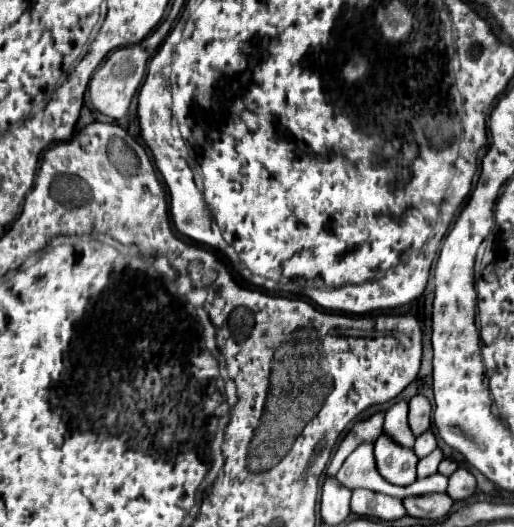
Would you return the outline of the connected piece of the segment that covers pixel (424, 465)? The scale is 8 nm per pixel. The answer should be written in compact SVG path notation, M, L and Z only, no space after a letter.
M437 448L429 456L421 458L417 464L417 478L427 478L431 474L437 474L437 466L443 460L443 452Z

